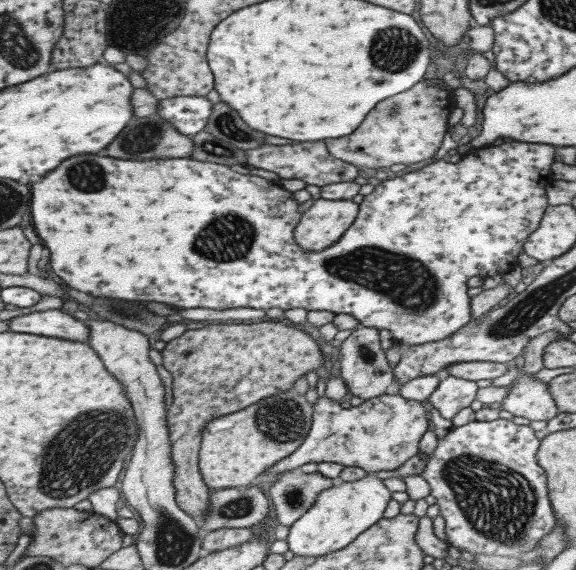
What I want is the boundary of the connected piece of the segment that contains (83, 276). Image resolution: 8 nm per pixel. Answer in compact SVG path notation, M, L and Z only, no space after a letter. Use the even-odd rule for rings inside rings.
M520 141L503 142L498 146L484 146L469 154L464 154L456 163L444 159L436 160L418 170L407 172L399 177L386 178L373 187L373 191L362 198L358 213L350 227L340 240L330 247L314 251L305 251L294 242L294 226L301 213L296 211L297 201L287 190L264 178L252 176L244 169L231 168L206 161L194 159L152 159L152 161L120 161L100 155L76 155L62 161L56 169L46 173L42 181L30 187L30 217L32 228L39 238L39 243L49 251L48 270L58 280L62 279L68 287L106 299L122 301L156 301L176 305L175 308L194 309L234 309L234 307L253 307L266 310L278 307L286 311L302 307L306 311L330 311L330 313L347 313L362 326L374 329L386 329L393 341L400 346L422 345L450 337L464 327L472 318L466 285L469 277L492 277L510 270L516 262L516 256L522 252L526 238L539 224L547 206L545 187L553 179L550 164L554 159L555 148L551 145L530 145Z

